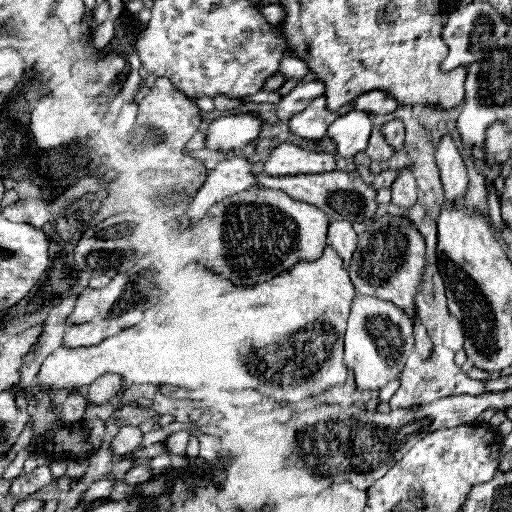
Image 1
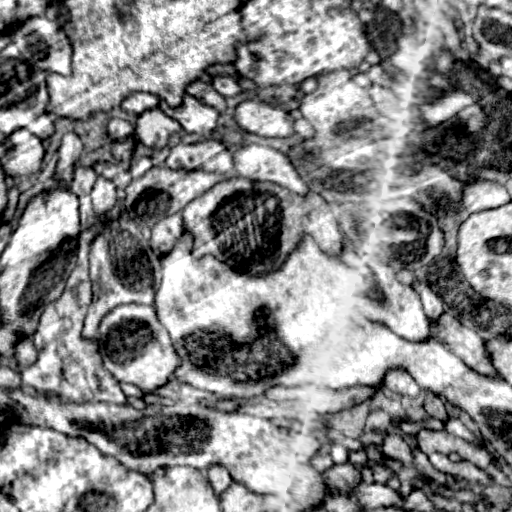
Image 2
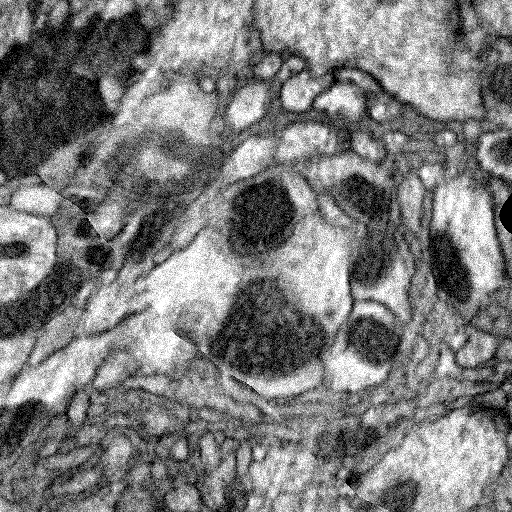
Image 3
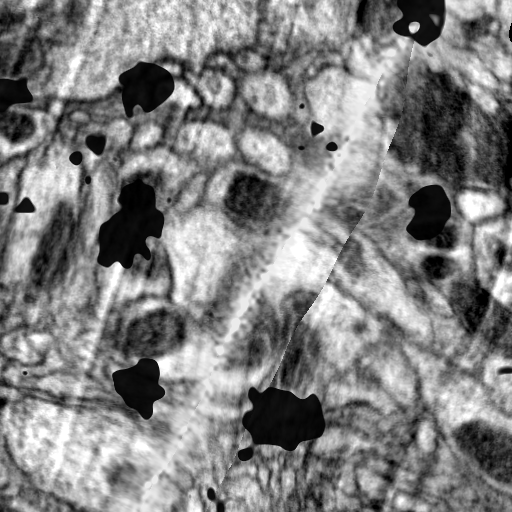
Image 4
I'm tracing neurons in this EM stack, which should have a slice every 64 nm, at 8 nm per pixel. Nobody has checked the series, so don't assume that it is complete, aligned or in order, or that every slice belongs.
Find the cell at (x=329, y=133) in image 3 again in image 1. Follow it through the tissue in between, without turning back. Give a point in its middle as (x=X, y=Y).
(x=287, y=160)

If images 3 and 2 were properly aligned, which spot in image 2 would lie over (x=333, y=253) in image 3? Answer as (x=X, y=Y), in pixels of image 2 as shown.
(x=173, y=262)

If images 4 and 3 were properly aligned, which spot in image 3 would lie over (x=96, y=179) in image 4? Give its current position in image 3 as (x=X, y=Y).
(x=417, y=195)

